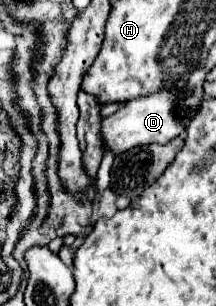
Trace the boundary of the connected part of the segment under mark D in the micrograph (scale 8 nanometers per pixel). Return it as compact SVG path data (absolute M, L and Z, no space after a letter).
M160 91L146 95L142 99L132 99L124 103L114 115L106 117L100 127L100 137L104 141L104 149L112 151L114 155L120 155L132 147L138 145L150 145L150 143L168 143L170 139L178 137L180 133L186 131L186 125L180 123L174 115L174 105L180 99L180 93L170 93L170 91Z

